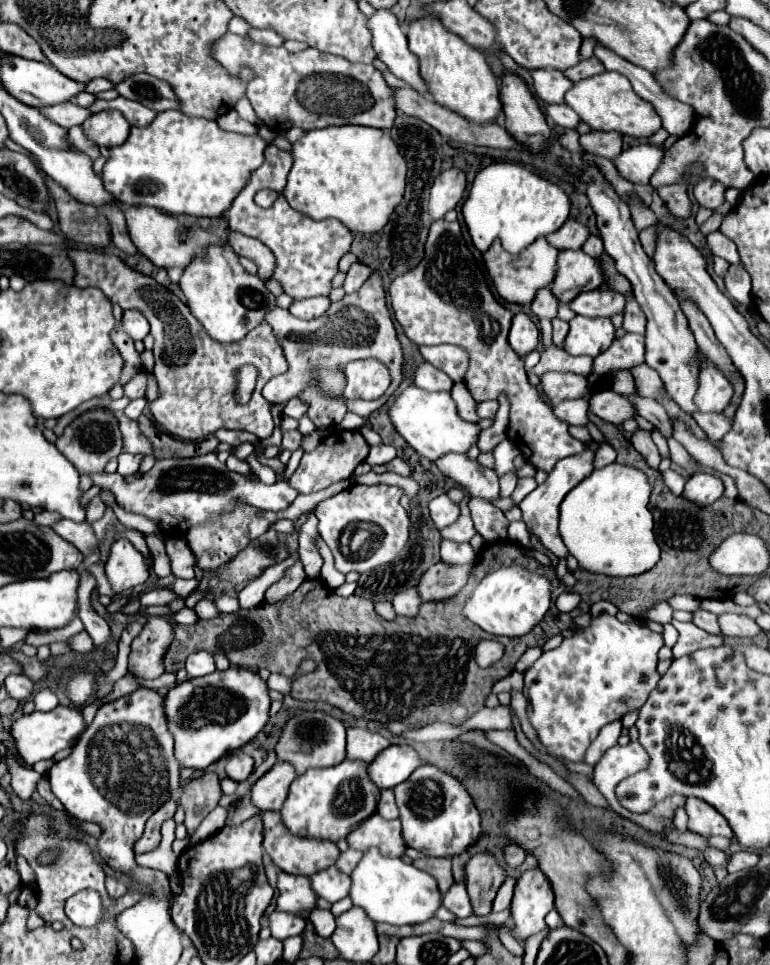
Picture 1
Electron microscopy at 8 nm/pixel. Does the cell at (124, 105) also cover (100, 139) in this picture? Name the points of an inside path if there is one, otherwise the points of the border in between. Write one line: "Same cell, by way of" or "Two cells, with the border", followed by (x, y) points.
Two cells, with the border (91, 114), (97, 114), (98, 112), (103, 112), (104, 110), (119, 110), (124, 115), (124, 118), (128, 120), (131, 127)

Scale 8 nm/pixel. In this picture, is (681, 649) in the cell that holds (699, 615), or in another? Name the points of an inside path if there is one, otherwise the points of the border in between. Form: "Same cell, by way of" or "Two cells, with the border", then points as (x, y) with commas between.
Two cells, with the border (692, 621), (696, 626), (698, 626), (698, 628), (701, 628), (706, 632), (715, 635), (722, 635)

